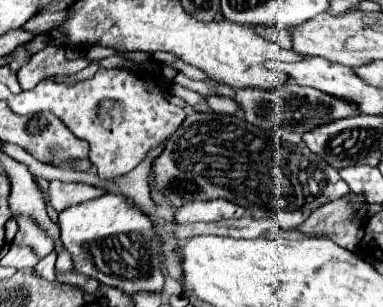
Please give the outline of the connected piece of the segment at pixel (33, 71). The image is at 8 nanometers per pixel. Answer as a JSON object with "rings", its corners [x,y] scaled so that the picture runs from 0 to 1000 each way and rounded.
{"rings":[[[125,143],[73,199],[73,212],[63,212],[47,231],[47,270],[57,290],[84,290],[115,251],[149,241],[193,244],[225,221],[232,205],[235,199],[222,189],[178,195],[167,156]]]}

